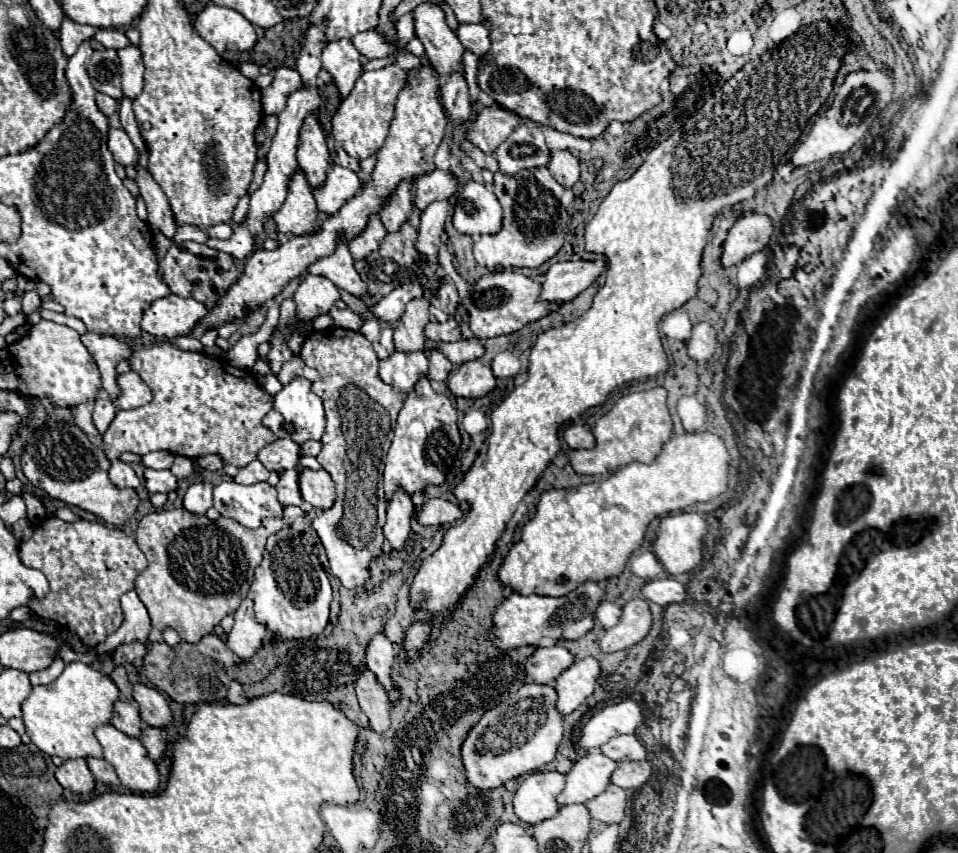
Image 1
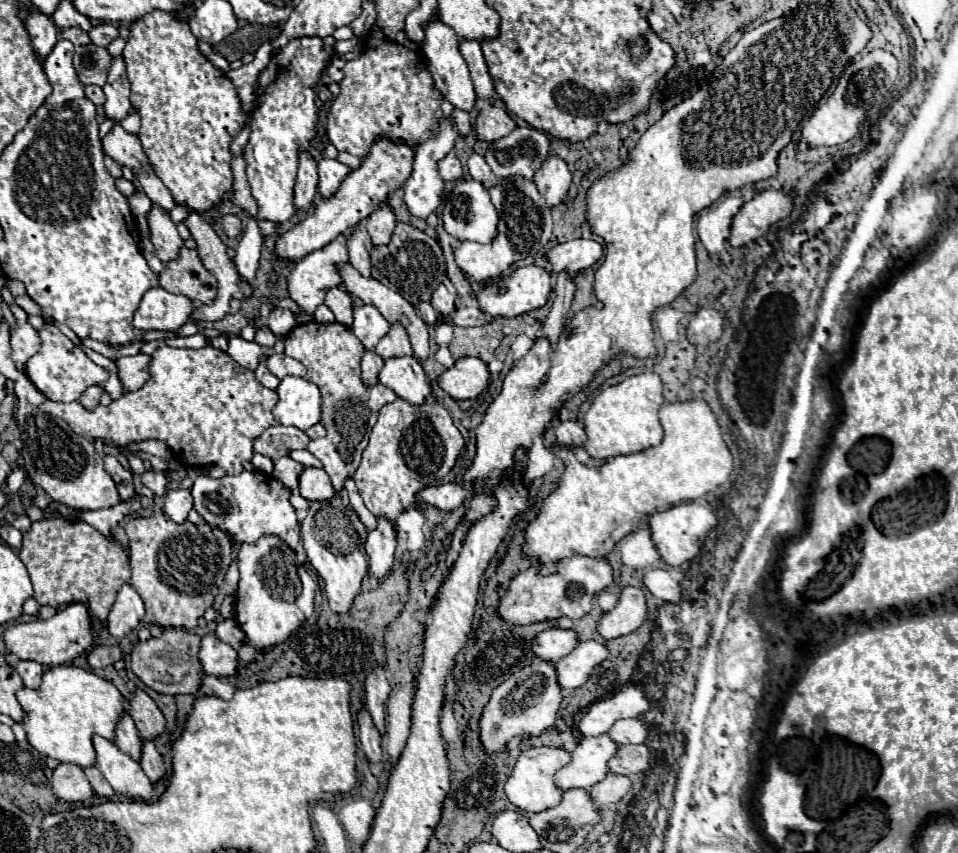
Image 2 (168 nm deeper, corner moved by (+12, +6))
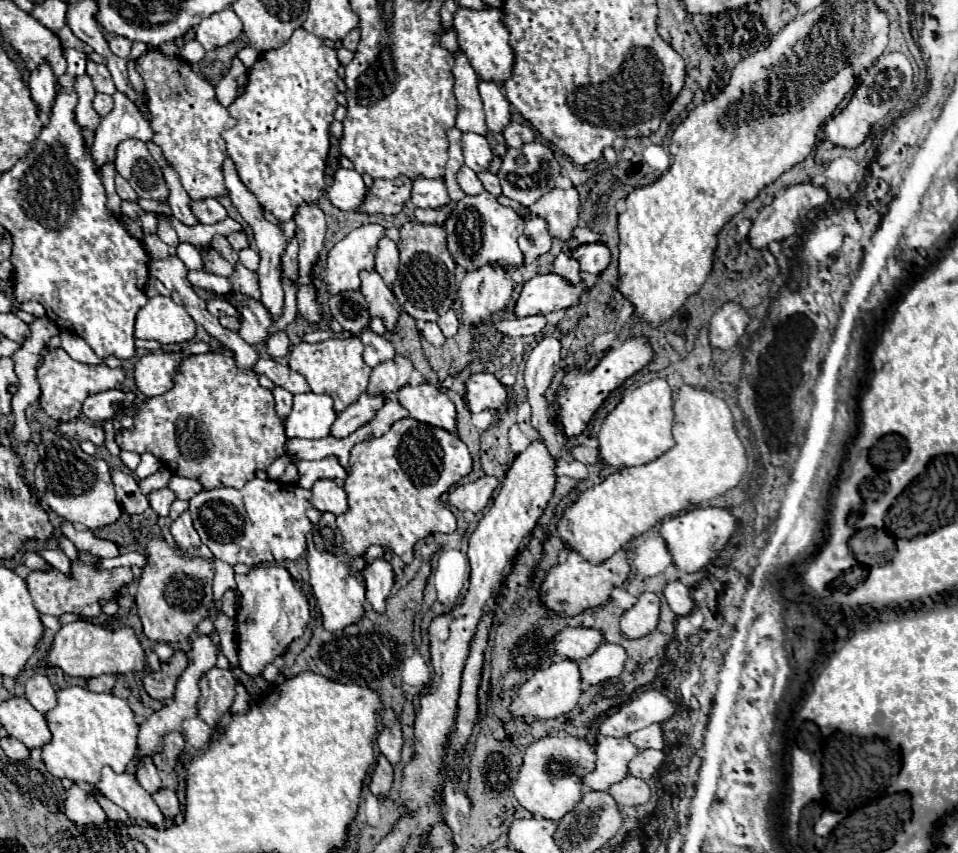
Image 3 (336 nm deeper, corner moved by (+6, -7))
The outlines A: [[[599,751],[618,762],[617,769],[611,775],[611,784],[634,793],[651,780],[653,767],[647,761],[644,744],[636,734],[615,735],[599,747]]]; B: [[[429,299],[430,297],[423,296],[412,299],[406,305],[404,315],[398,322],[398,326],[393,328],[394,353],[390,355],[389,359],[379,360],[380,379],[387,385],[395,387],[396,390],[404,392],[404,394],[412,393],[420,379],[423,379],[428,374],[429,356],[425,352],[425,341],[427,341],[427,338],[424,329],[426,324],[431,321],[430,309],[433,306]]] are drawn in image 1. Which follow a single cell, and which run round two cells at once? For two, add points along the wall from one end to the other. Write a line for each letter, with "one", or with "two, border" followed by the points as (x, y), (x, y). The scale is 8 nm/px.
A: two, border (646, 759), (626, 760), (618, 764)
B: two, border (394, 350), (409, 352), (424, 352)

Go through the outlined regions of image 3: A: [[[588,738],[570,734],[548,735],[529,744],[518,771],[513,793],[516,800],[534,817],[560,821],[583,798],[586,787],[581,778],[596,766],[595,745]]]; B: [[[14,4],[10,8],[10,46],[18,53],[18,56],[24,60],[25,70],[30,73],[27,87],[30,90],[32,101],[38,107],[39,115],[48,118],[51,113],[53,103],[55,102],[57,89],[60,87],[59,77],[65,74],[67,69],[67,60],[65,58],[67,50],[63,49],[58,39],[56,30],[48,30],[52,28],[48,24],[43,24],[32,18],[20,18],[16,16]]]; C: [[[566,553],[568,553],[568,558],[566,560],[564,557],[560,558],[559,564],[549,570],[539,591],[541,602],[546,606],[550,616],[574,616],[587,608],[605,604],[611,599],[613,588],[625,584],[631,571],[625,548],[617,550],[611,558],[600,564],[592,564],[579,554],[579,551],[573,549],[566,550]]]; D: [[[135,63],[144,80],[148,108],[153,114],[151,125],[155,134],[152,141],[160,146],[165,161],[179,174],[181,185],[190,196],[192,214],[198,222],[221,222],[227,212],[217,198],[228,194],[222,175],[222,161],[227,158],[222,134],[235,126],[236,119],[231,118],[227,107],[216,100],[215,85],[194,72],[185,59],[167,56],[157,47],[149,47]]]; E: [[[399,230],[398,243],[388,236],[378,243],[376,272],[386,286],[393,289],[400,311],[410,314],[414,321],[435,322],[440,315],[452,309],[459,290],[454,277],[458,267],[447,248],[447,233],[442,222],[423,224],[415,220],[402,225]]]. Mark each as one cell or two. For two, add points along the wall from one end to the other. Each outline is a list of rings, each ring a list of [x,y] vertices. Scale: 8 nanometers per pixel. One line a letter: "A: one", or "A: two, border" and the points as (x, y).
A: one
B: two, border (30, 73), (46, 60), (56, 79), (54, 84), (57, 88)
C: one
D: two, border (190, 199), (201, 200), (204, 197), (214, 197), (216, 199)
E: two, border (398, 242), (398, 268), (396, 279), (392, 284), (393, 288)

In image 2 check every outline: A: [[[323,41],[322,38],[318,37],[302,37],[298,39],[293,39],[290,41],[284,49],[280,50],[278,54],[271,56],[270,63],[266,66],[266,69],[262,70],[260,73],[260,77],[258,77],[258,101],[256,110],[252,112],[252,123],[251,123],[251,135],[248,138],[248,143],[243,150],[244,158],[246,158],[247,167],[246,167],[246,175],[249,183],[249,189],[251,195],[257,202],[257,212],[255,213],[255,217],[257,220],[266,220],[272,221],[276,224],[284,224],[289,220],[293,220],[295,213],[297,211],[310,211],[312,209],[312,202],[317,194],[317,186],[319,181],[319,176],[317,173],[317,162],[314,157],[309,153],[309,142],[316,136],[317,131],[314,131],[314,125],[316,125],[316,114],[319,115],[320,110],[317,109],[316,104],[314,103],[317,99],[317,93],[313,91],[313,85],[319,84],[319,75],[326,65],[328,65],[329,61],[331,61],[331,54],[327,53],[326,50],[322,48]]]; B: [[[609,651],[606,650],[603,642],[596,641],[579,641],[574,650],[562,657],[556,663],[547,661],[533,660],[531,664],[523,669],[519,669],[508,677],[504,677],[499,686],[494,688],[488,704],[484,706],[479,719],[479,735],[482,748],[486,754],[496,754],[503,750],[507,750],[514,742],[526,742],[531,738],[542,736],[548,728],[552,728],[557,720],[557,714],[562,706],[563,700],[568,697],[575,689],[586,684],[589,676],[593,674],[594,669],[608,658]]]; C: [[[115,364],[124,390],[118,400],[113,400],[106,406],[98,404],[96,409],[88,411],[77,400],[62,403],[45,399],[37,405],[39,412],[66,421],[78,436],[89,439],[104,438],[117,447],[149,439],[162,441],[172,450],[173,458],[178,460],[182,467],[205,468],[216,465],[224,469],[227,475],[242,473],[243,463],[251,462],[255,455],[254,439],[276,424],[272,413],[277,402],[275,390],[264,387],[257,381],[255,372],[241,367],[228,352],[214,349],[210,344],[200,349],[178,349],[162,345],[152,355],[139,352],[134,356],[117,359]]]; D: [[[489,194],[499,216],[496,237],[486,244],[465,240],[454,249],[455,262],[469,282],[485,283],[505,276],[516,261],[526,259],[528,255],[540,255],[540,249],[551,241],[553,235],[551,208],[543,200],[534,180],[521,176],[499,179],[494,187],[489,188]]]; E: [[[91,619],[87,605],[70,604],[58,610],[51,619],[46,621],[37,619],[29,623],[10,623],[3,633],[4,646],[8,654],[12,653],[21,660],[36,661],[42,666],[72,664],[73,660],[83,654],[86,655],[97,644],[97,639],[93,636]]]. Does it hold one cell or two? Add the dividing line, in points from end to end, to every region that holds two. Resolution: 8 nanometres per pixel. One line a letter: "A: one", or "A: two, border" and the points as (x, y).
A: two, border (308, 150), (301, 148), (297, 152), (298, 166), (293, 186), (293, 206), (297, 210)
B: two, border (553, 664), (557, 684), (560, 692), (565, 697)
C: two, border (150, 355), (147, 364), (147, 373), (149, 375), (147, 381), (137, 390), (123, 393)
D: one
E: one

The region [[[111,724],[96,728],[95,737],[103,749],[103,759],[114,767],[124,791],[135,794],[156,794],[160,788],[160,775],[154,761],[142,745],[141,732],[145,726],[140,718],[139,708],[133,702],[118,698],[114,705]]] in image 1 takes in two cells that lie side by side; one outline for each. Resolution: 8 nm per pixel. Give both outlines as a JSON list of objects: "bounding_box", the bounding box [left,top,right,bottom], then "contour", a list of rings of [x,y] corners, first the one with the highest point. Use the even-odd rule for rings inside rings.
[{"bounding_box":[111,698,145,740],"contour":[[[118,698],[114,709],[111,724],[124,735],[140,740],[145,724],[140,718],[139,708],[137,708],[135,703]]]},{"bounding_box":[95,724,160,794],"contour":[[[107,724],[96,728],[95,737],[103,749],[103,759],[114,767],[124,791],[135,794],[156,794],[160,788],[160,775],[154,761],[148,757],[148,752],[141,741],[124,735],[114,725]]]}]

